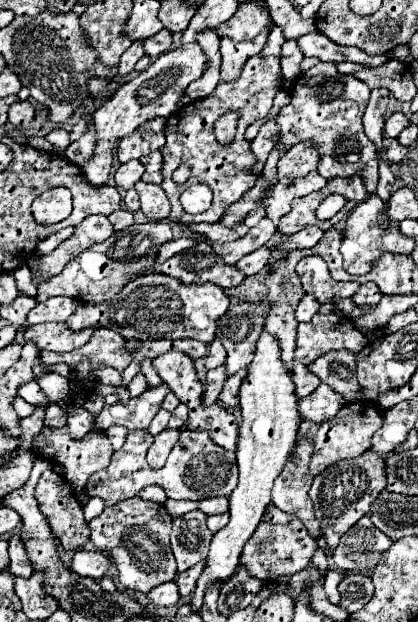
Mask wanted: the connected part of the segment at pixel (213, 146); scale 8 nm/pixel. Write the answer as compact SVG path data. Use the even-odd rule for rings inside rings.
M274 26L270 36L268 36L266 46L262 48L262 52L252 56L252 58L248 58L248 62L246 62L240 78L236 78L236 82L220 82L216 86L216 90L208 98L190 102L188 106L180 108L178 112L174 112L168 118L166 130L164 130L166 144L164 144L164 148L160 152L164 156L164 166L162 166L164 182L162 182L162 188L168 194L168 200L172 204L172 212L170 214L184 214L184 210L182 210L182 206L178 202L178 196L190 184L204 182L214 192L214 200L212 200L212 208L210 210L192 216L192 220L176 220L176 218L170 216L168 218L170 222L182 222L182 224L218 222L222 218L224 210L232 202L236 202L246 190L250 190L254 186L256 176L250 174L250 168L252 168L252 162L256 162L256 160L254 160L250 142L244 140L244 133L254 120L268 116L268 112L272 108L272 100L276 96L276 86L280 84L280 46L282 46L284 40L286 38L284 38L280 26ZM226 110L240 110L242 116L238 120L238 132L236 132L234 142L230 146L224 146L224 144L220 146L220 142L214 136L214 126L212 124ZM180 164L186 164L190 168L190 172L192 172L190 184L176 184L172 180L172 172Z

